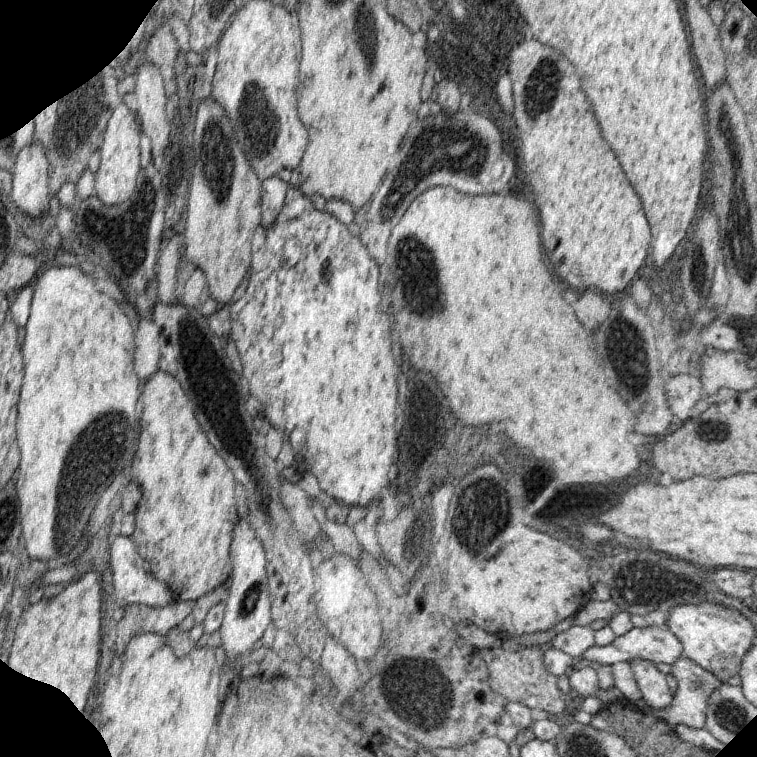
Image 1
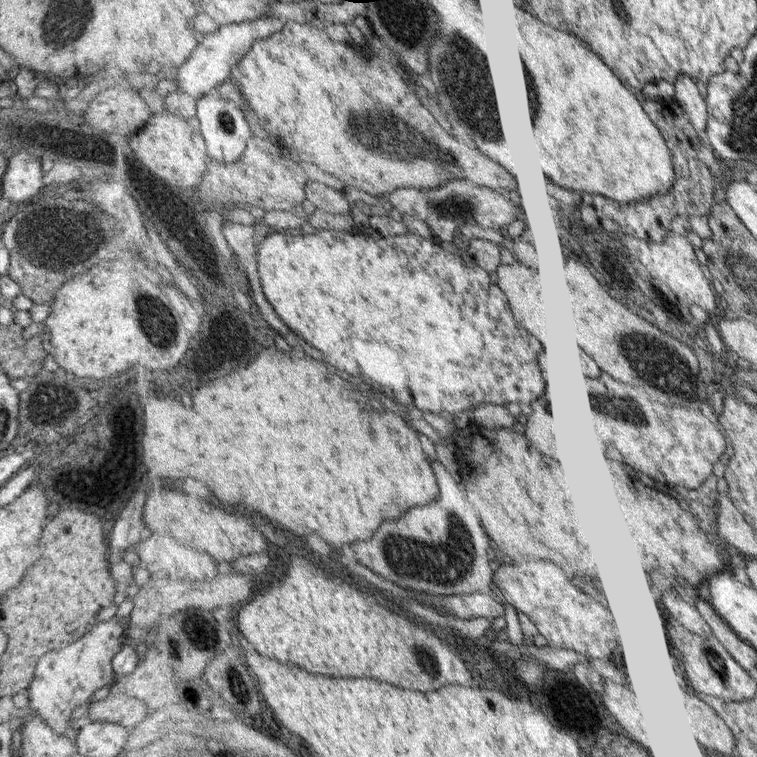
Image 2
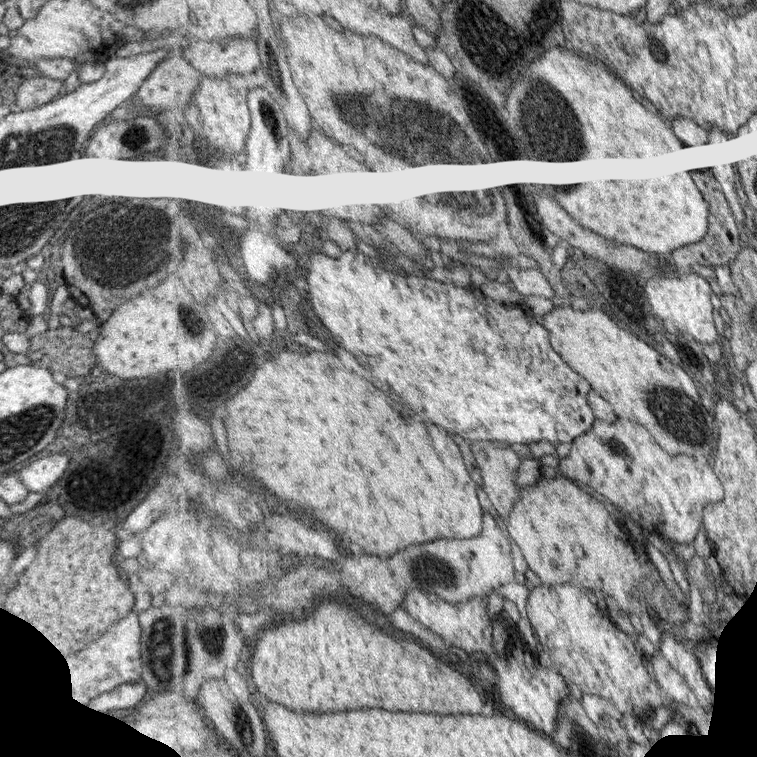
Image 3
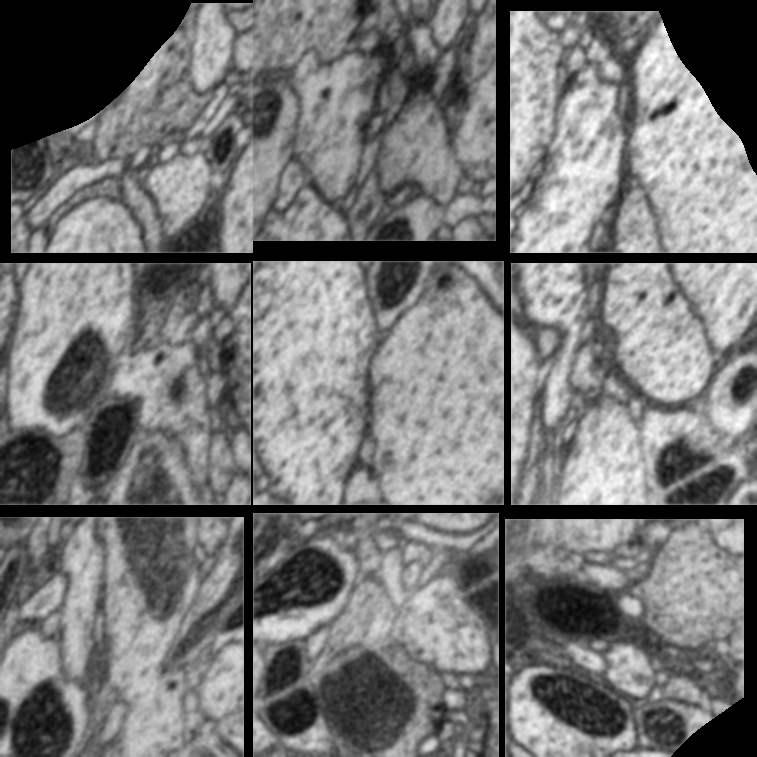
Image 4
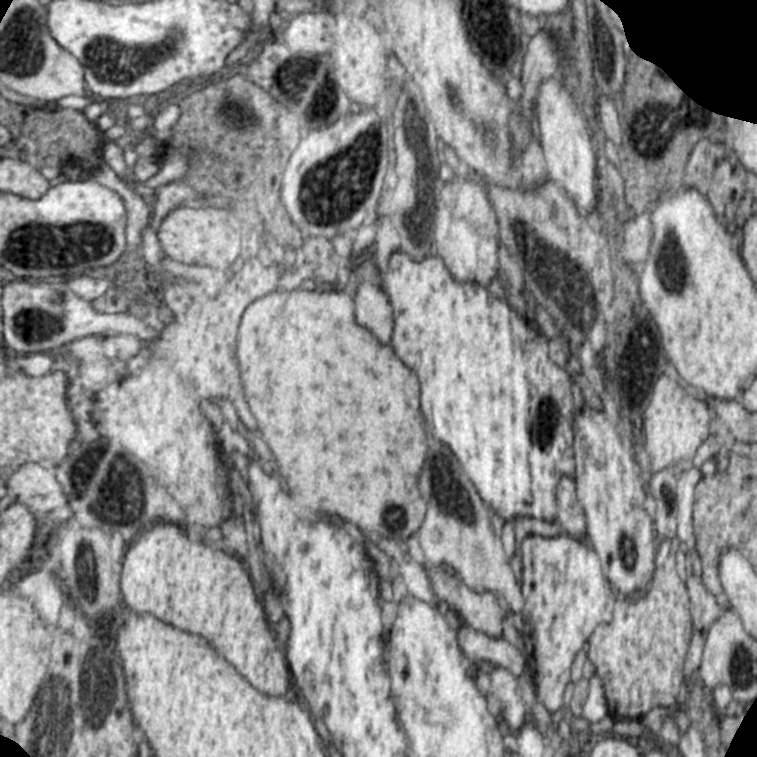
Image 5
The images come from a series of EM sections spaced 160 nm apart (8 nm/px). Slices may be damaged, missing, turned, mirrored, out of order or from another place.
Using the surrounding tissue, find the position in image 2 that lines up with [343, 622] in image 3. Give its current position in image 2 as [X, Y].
[317, 595]

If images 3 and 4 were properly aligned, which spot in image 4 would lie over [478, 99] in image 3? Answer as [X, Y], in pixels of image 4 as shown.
[89, 465]

